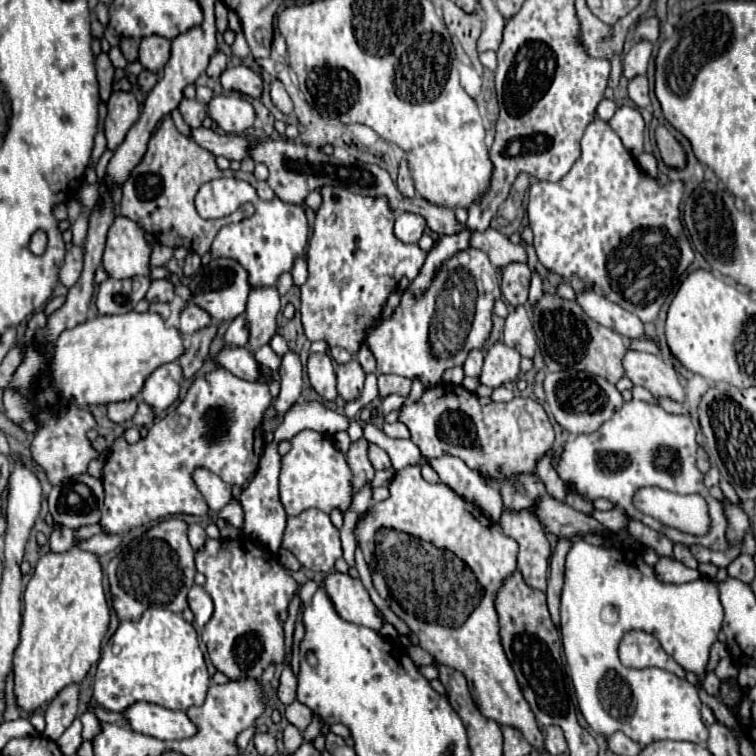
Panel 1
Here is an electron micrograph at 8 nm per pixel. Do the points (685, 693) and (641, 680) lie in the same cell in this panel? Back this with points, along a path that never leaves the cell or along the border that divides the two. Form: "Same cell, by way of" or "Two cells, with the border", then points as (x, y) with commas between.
Same cell, by way of (656, 690)

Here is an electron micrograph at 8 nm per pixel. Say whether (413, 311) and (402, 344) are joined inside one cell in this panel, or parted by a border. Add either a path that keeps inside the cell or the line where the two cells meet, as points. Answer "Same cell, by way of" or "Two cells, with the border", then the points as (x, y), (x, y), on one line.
Same cell, by way of (423, 330)

